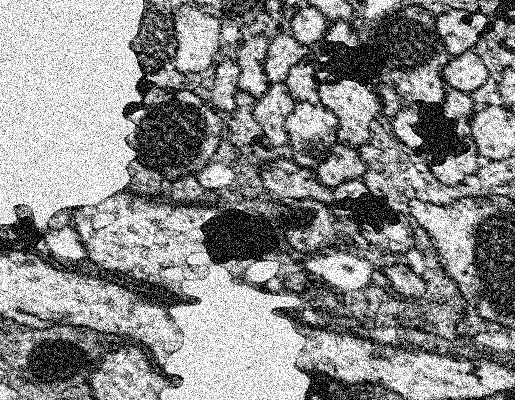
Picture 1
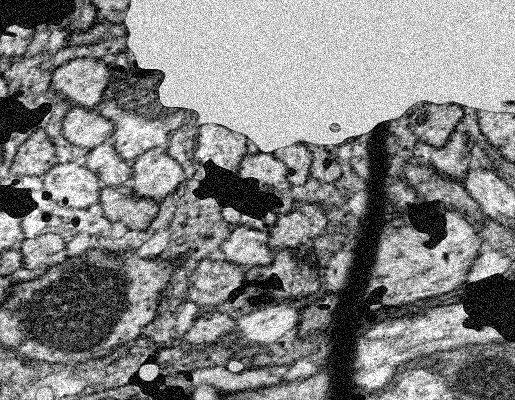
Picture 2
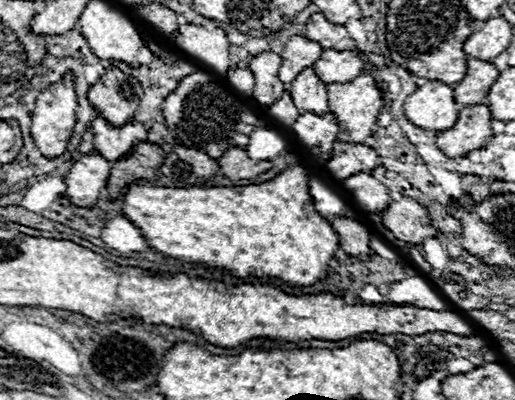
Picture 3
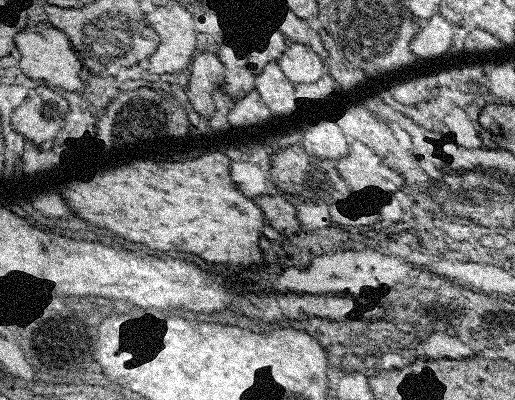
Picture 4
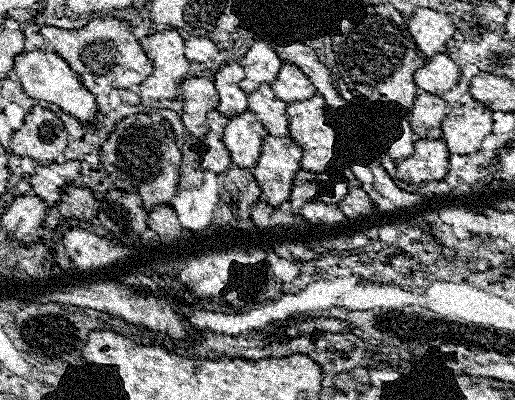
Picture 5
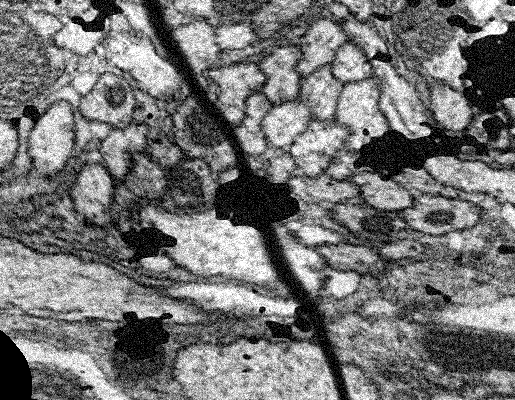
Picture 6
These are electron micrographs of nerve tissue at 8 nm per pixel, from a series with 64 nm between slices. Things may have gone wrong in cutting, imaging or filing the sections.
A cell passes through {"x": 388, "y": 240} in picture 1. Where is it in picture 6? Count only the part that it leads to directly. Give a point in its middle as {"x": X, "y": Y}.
{"x": 437, "y": 215}

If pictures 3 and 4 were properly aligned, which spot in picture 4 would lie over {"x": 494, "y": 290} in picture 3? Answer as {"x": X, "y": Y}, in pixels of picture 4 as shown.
{"x": 451, "y": 246}

